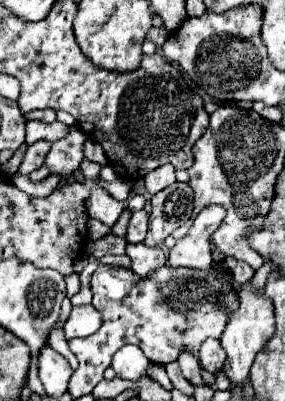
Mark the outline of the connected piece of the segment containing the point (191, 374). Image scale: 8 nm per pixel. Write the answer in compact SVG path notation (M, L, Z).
M181 352L179 360L177 360L183 370L183 376L193 385L202 385L201 367L198 365L198 360L193 358L191 354L187 354L187 356L185 354L187 352Z

